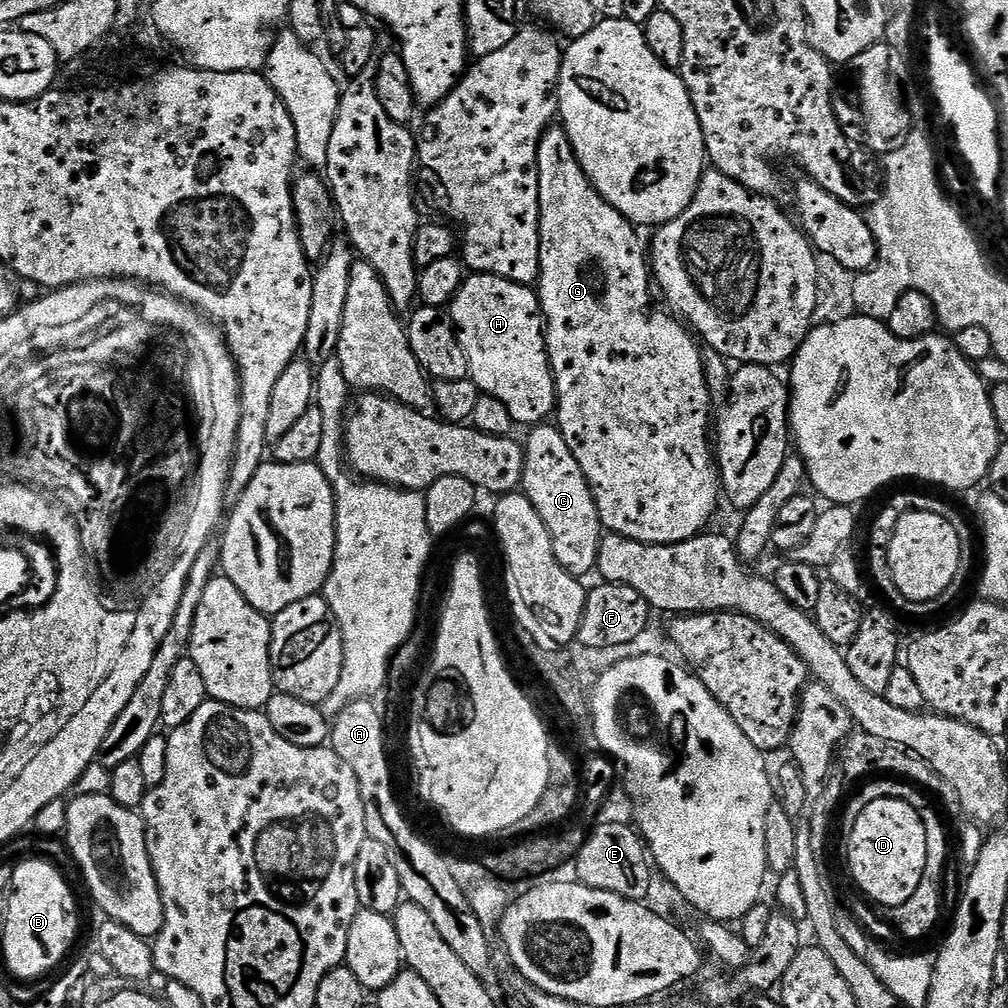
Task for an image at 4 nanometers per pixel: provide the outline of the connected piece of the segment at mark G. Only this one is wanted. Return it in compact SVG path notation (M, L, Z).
M562 126L548 127L538 142L538 198L540 199L538 295L540 311L544 313L544 341L548 344L548 360L552 363L552 377L556 379L555 423L566 438L566 446L570 446L570 454L574 454L578 466L582 466L582 474L586 474L586 482L598 506L600 521L611 535L625 536L643 544L686 542L701 535L711 525L708 523L716 512L716 503L721 503L722 500L720 473L714 448L710 443L710 421L714 416L714 408L712 412L713 393L709 389L708 380L704 377L705 353L700 352L701 345L687 323L681 322L671 311L663 312L660 308L652 308L654 284L650 279L650 260L646 255L645 241L644 244L640 241L640 236L636 233L639 232L637 225L631 224L618 209L610 206L610 202L603 200L595 186L588 181L588 176L574 154L574 146Z

